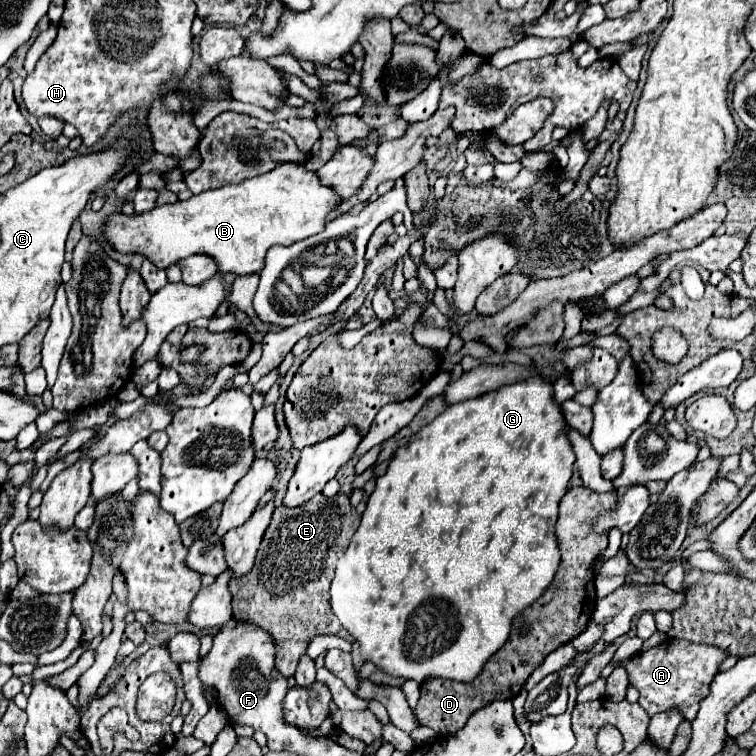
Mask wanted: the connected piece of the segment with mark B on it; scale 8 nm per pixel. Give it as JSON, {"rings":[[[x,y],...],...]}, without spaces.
{"rings":[[[280,163],[272,171],[262,173],[252,179],[244,179],[236,185],[220,187],[216,191],[200,193],[190,197],[188,201],[178,203],[166,203],[162,207],[154,207],[148,213],[142,215],[112,215],[106,221],[104,233],[110,239],[110,243],[122,251],[122,253],[144,253],[146,259],[152,259],[158,267],[166,269],[172,263],[178,263],[180,259],[186,259],[188,255],[206,253],[210,257],[216,257],[220,271],[232,271],[236,275],[250,275],[260,273],[264,269],[266,251],[272,245],[292,245],[296,241],[302,241],[310,235],[316,235],[326,229],[328,215],[340,205],[342,197],[330,187],[320,181],[316,171],[308,171],[302,163]]]}

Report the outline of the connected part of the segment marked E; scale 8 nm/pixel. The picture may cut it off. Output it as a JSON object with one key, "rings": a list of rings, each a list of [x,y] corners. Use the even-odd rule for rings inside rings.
{"rings":[[[318,493],[298,507],[280,505],[266,529],[254,567],[244,577],[230,579],[228,583],[234,617],[262,625],[264,631],[272,633],[276,641],[276,665],[284,677],[294,675],[298,659],[306,653],[312,635],[326,633],[354,641],[334,617],[328,589],[336,561],[348,547],[358,523],[360,515],[350,505],[346,493],[338,493],[330,499]]]}

